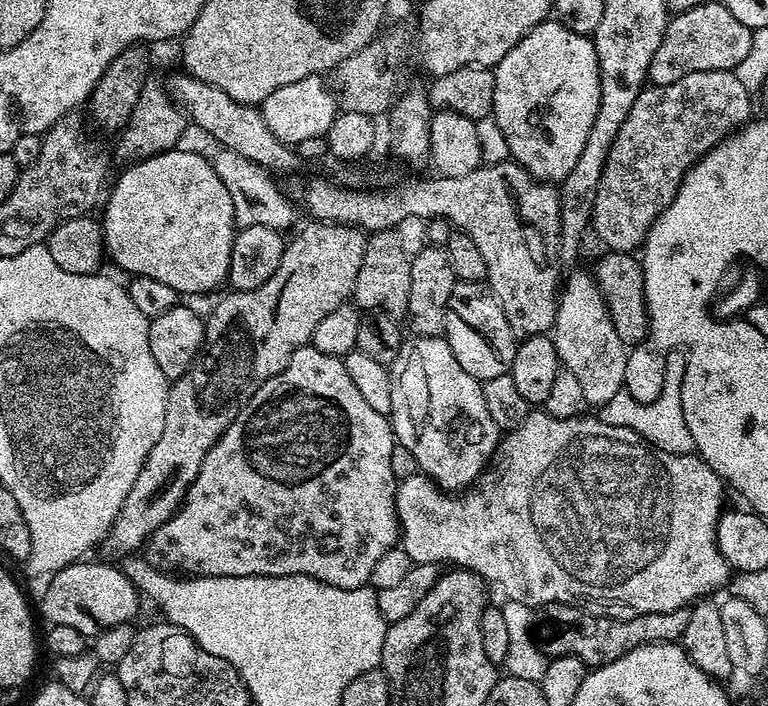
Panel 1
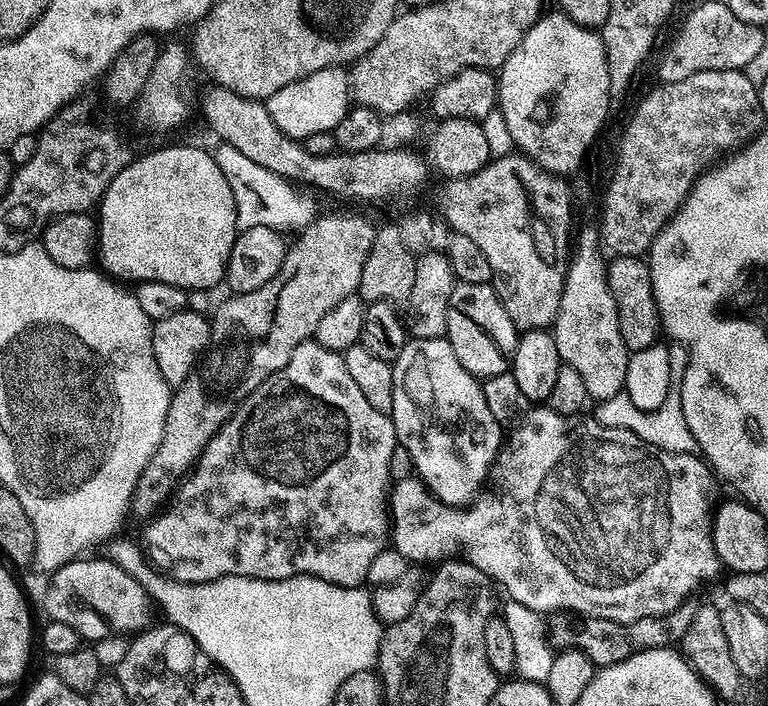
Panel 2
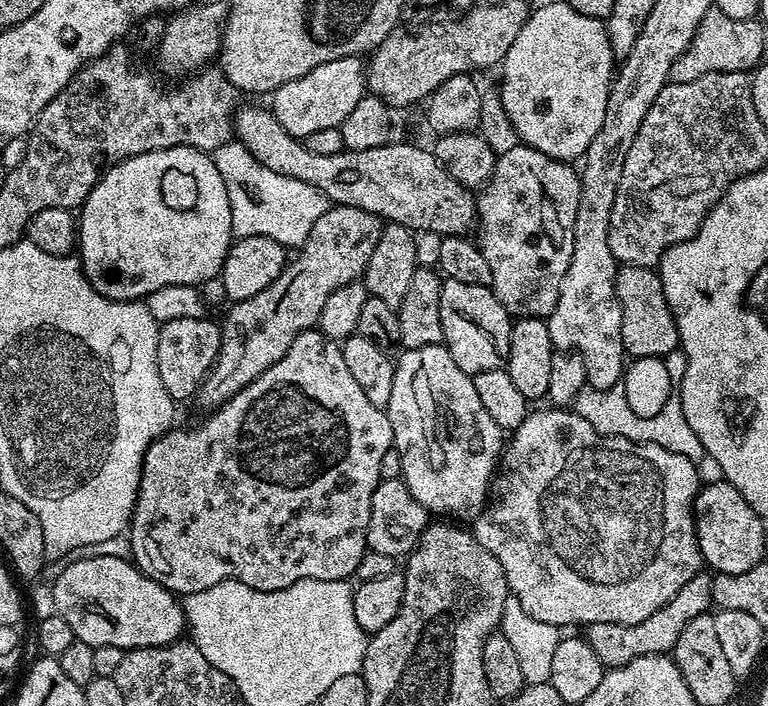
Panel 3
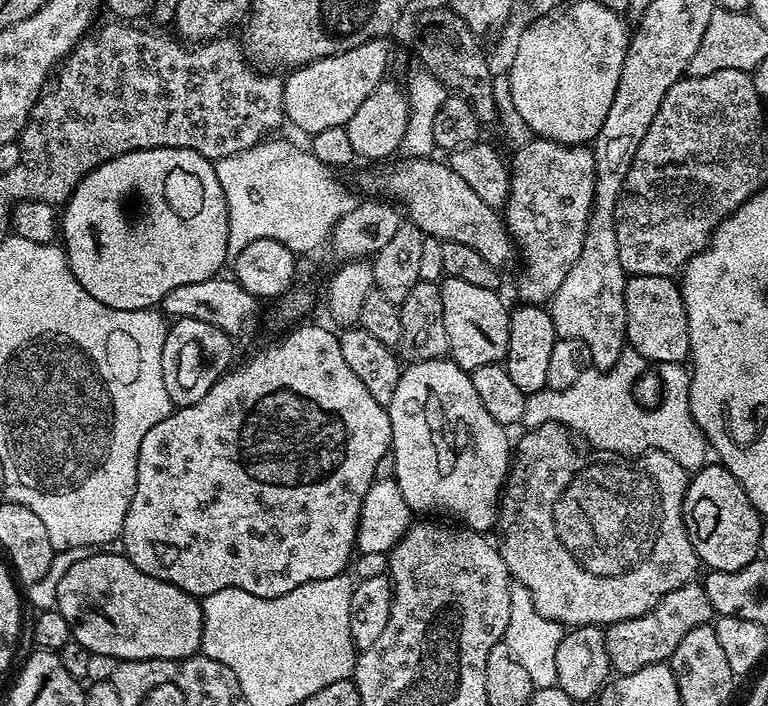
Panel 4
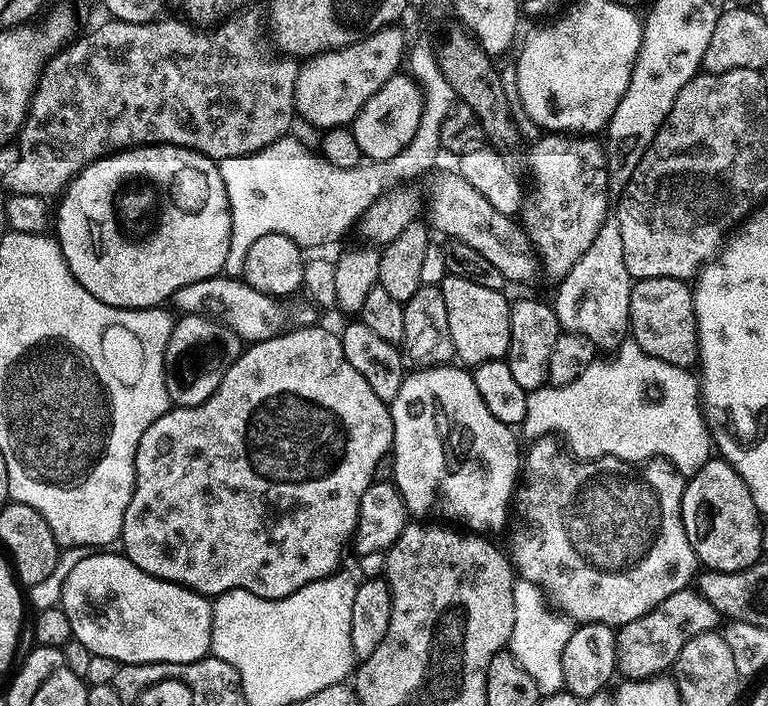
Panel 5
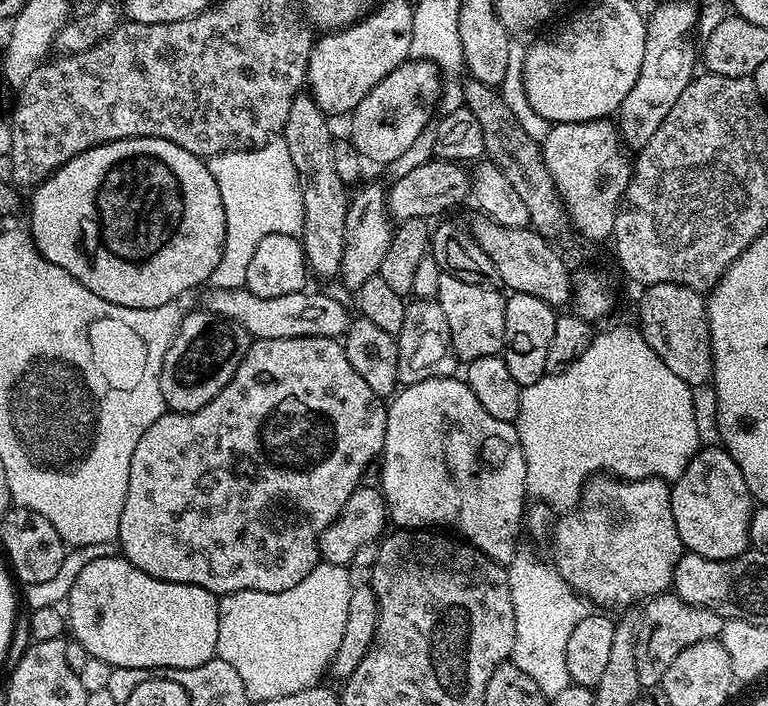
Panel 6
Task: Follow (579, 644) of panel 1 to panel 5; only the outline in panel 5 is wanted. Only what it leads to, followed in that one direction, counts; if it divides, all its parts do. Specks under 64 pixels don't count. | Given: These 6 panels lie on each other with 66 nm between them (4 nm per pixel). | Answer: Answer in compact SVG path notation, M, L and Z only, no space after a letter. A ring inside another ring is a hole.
M697 591L670 594L670 598L654 610L642 614L642 618L619 625L616 632L616 667L619 675L629 680L651 680L667 673L690 638L717 631L721 620L720 612L714 610L714 606L710 606L710 602L706 602Z

